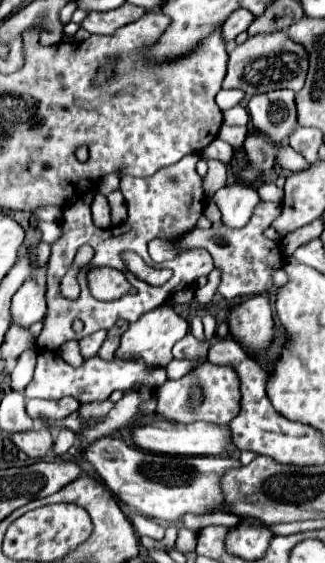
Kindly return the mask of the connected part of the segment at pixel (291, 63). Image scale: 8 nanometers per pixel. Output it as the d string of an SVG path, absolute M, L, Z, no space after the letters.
M286 31L252 35L244 41L244 45L236 45L230 51L228 73L222 89L240 89L248 97L274 89L300 91L304 85L304 65L308 65L308 51L304 49L304 45L292 41Z

